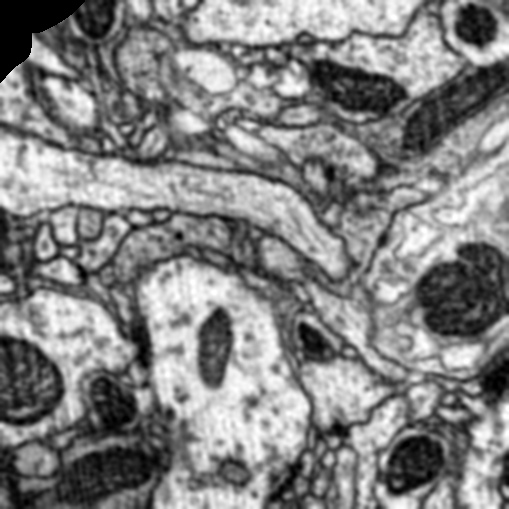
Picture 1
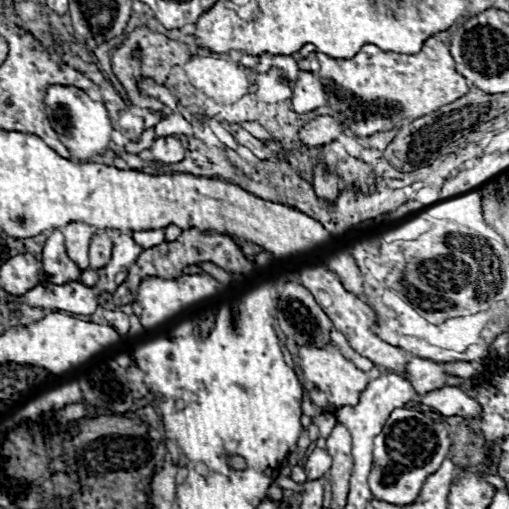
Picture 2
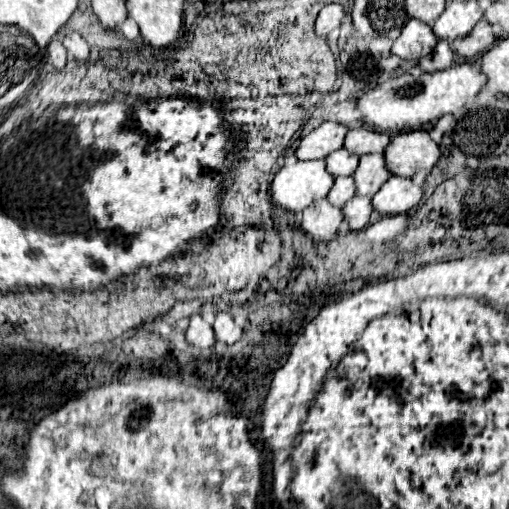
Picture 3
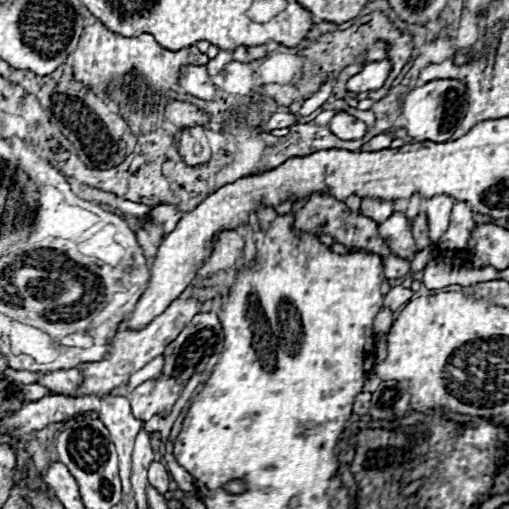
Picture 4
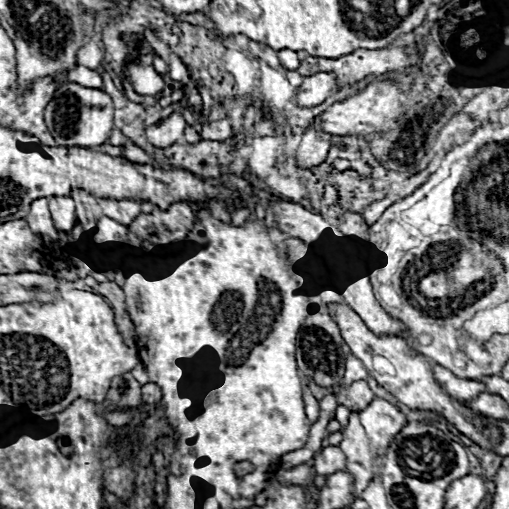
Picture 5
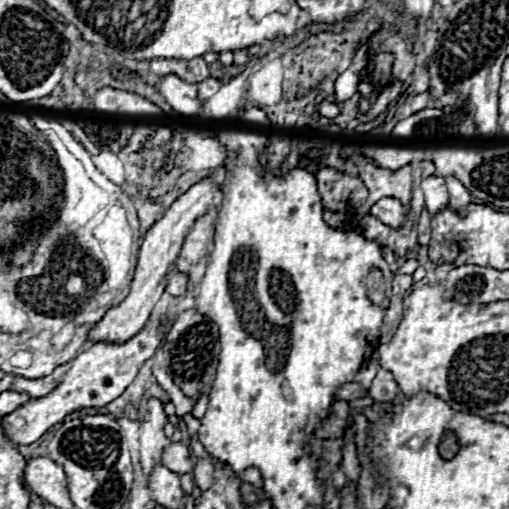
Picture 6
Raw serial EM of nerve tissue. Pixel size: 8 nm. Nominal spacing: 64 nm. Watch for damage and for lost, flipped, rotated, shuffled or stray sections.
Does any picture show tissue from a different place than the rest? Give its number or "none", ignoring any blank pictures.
3

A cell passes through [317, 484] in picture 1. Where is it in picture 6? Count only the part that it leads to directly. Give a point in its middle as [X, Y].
[176, 457]

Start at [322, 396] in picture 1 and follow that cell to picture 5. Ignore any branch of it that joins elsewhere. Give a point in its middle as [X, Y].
[358, 396]

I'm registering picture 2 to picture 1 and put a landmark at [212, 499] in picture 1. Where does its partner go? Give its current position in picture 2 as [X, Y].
[205, 486]

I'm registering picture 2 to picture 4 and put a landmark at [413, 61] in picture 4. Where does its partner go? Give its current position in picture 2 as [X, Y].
[103, 71]

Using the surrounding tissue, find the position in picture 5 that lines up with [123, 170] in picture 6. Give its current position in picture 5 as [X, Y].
[385, 196]

